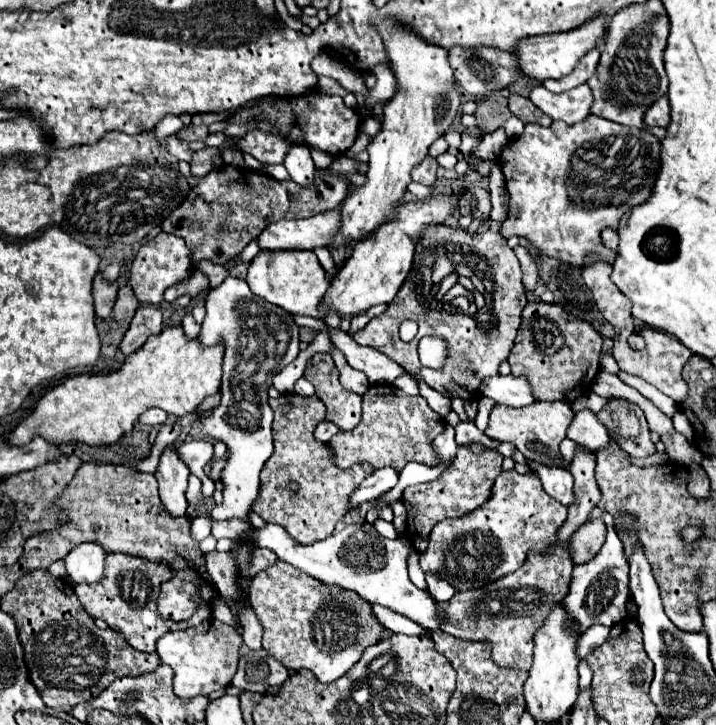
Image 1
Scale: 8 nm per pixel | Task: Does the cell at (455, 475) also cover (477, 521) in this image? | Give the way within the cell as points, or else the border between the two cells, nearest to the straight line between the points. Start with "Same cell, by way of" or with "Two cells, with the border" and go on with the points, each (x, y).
Two cells, with the border (428, 545), (430, 530), (437, 523), (448, 518), (463, 517), (463, 515), (472, 513), (475, 509), (482, 507), (492, 495), (495, 479), (504, 471)

